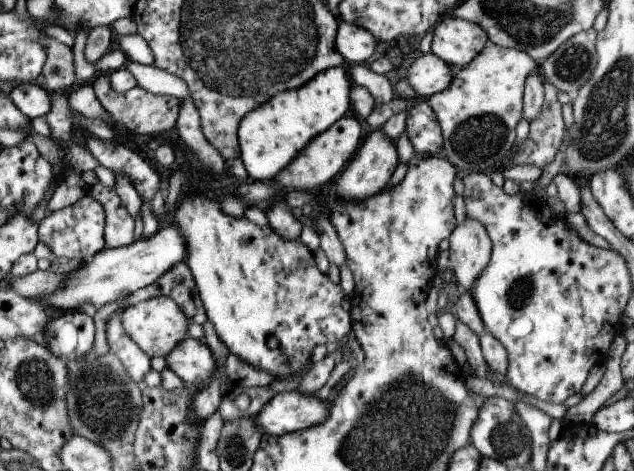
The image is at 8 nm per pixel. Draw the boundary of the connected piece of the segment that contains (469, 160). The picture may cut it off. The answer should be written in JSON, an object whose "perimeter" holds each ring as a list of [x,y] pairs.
{"perimeter":[[[486,41],[484,50],[466,68],[456,72],[446,90],[427,99],[434,110],[443,137],[448,162],[464,172],[484,172],[505,156],[514,146],[516,127],[523,117],[526,78],[539,65],[522,50],[501,47]]]}

